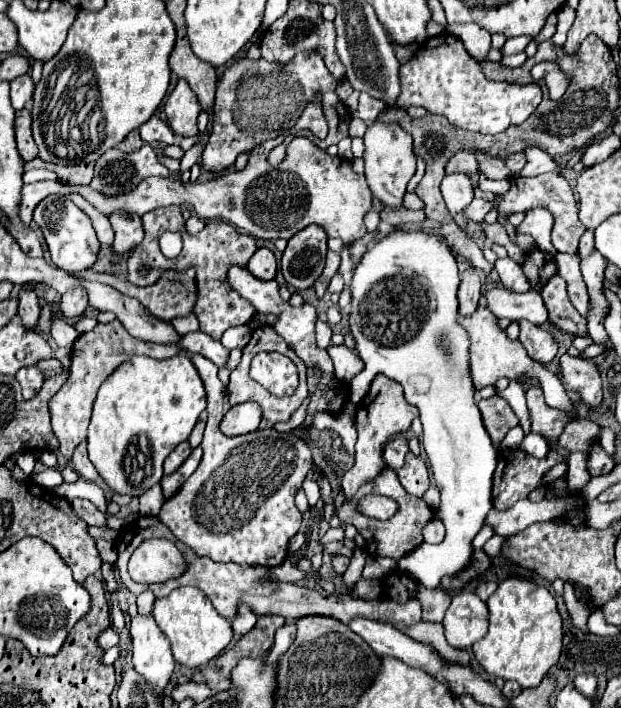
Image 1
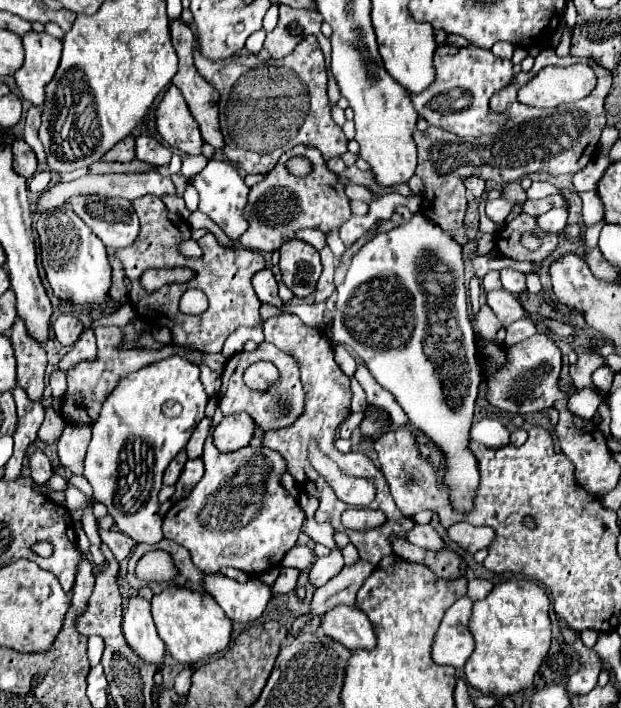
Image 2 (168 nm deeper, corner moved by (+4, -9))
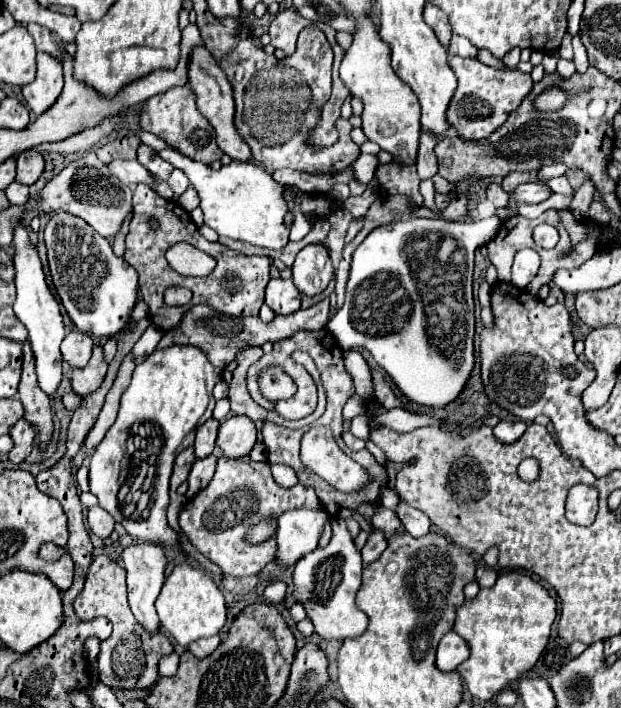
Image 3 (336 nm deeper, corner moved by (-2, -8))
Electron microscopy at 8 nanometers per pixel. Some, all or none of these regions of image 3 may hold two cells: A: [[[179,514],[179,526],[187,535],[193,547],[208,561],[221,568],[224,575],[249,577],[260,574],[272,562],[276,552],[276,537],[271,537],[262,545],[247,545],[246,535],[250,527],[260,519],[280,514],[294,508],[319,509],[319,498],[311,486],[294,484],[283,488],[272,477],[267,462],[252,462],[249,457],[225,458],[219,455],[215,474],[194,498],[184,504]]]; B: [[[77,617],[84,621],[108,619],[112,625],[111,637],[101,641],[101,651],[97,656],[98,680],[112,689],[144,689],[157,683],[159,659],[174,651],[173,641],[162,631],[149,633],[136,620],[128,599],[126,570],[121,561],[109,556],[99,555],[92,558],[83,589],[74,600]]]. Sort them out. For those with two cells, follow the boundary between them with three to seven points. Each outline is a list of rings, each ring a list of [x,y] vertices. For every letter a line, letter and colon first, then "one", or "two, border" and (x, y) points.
A: one
B: one

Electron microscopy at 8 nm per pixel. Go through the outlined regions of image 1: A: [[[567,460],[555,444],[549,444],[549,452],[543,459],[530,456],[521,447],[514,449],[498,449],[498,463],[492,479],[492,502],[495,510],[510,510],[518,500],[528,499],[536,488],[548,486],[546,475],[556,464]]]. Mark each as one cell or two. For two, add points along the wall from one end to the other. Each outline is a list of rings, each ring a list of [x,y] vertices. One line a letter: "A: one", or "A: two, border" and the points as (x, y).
A: one

